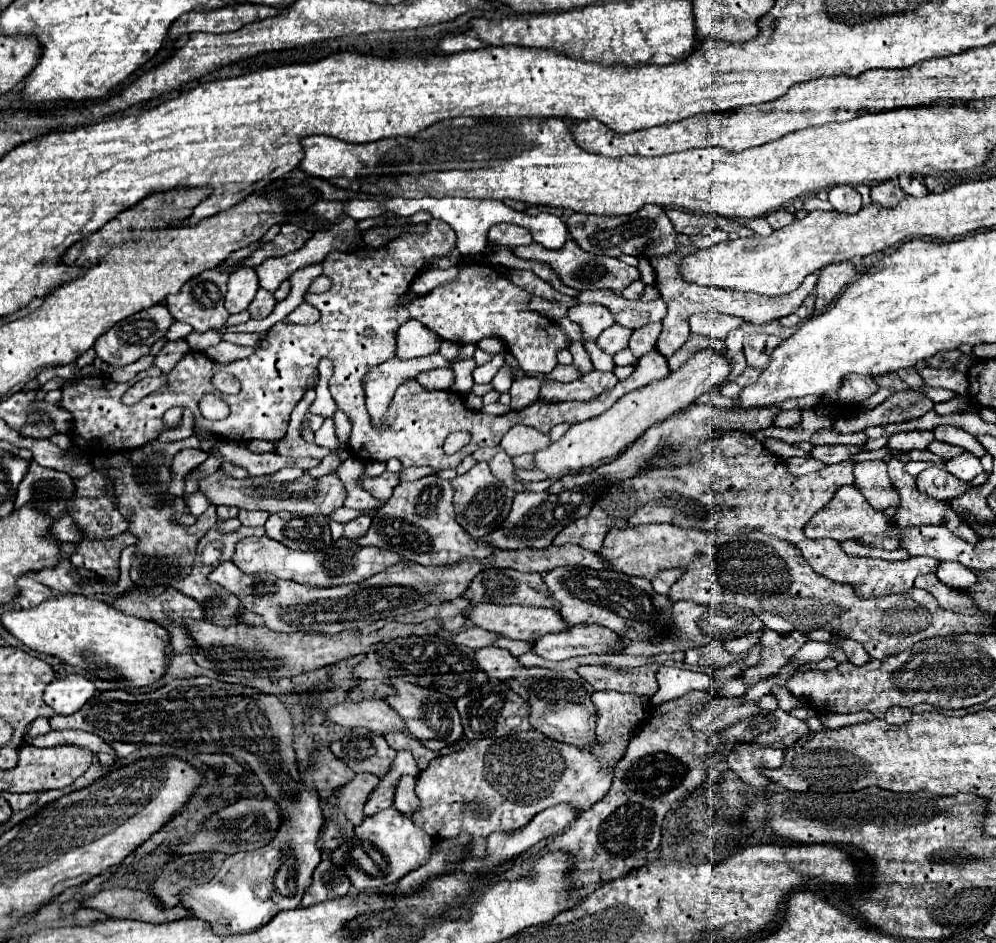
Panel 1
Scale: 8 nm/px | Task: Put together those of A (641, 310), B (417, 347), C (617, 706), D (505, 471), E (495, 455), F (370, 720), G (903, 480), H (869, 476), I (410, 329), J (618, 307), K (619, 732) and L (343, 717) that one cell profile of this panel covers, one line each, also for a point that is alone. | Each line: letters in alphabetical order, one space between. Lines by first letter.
A J
B I
C K
D E
F L
G
H

